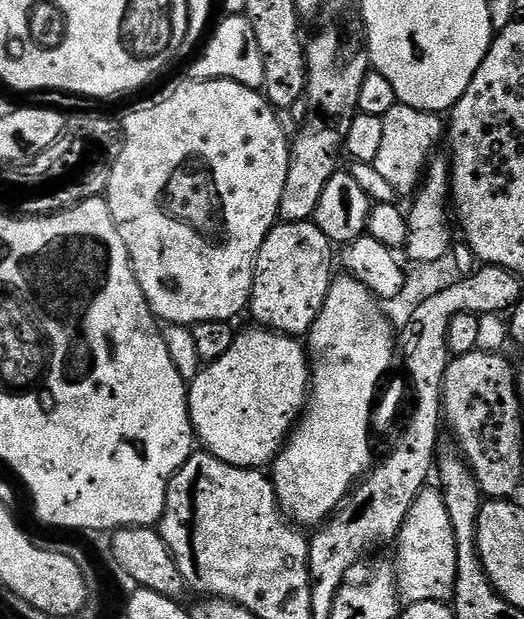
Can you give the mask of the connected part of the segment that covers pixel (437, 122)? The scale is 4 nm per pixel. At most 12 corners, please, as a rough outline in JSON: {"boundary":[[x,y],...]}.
{"boundary":[[397,102],[382,118],[374,171],[419,189],[446,124]]}

